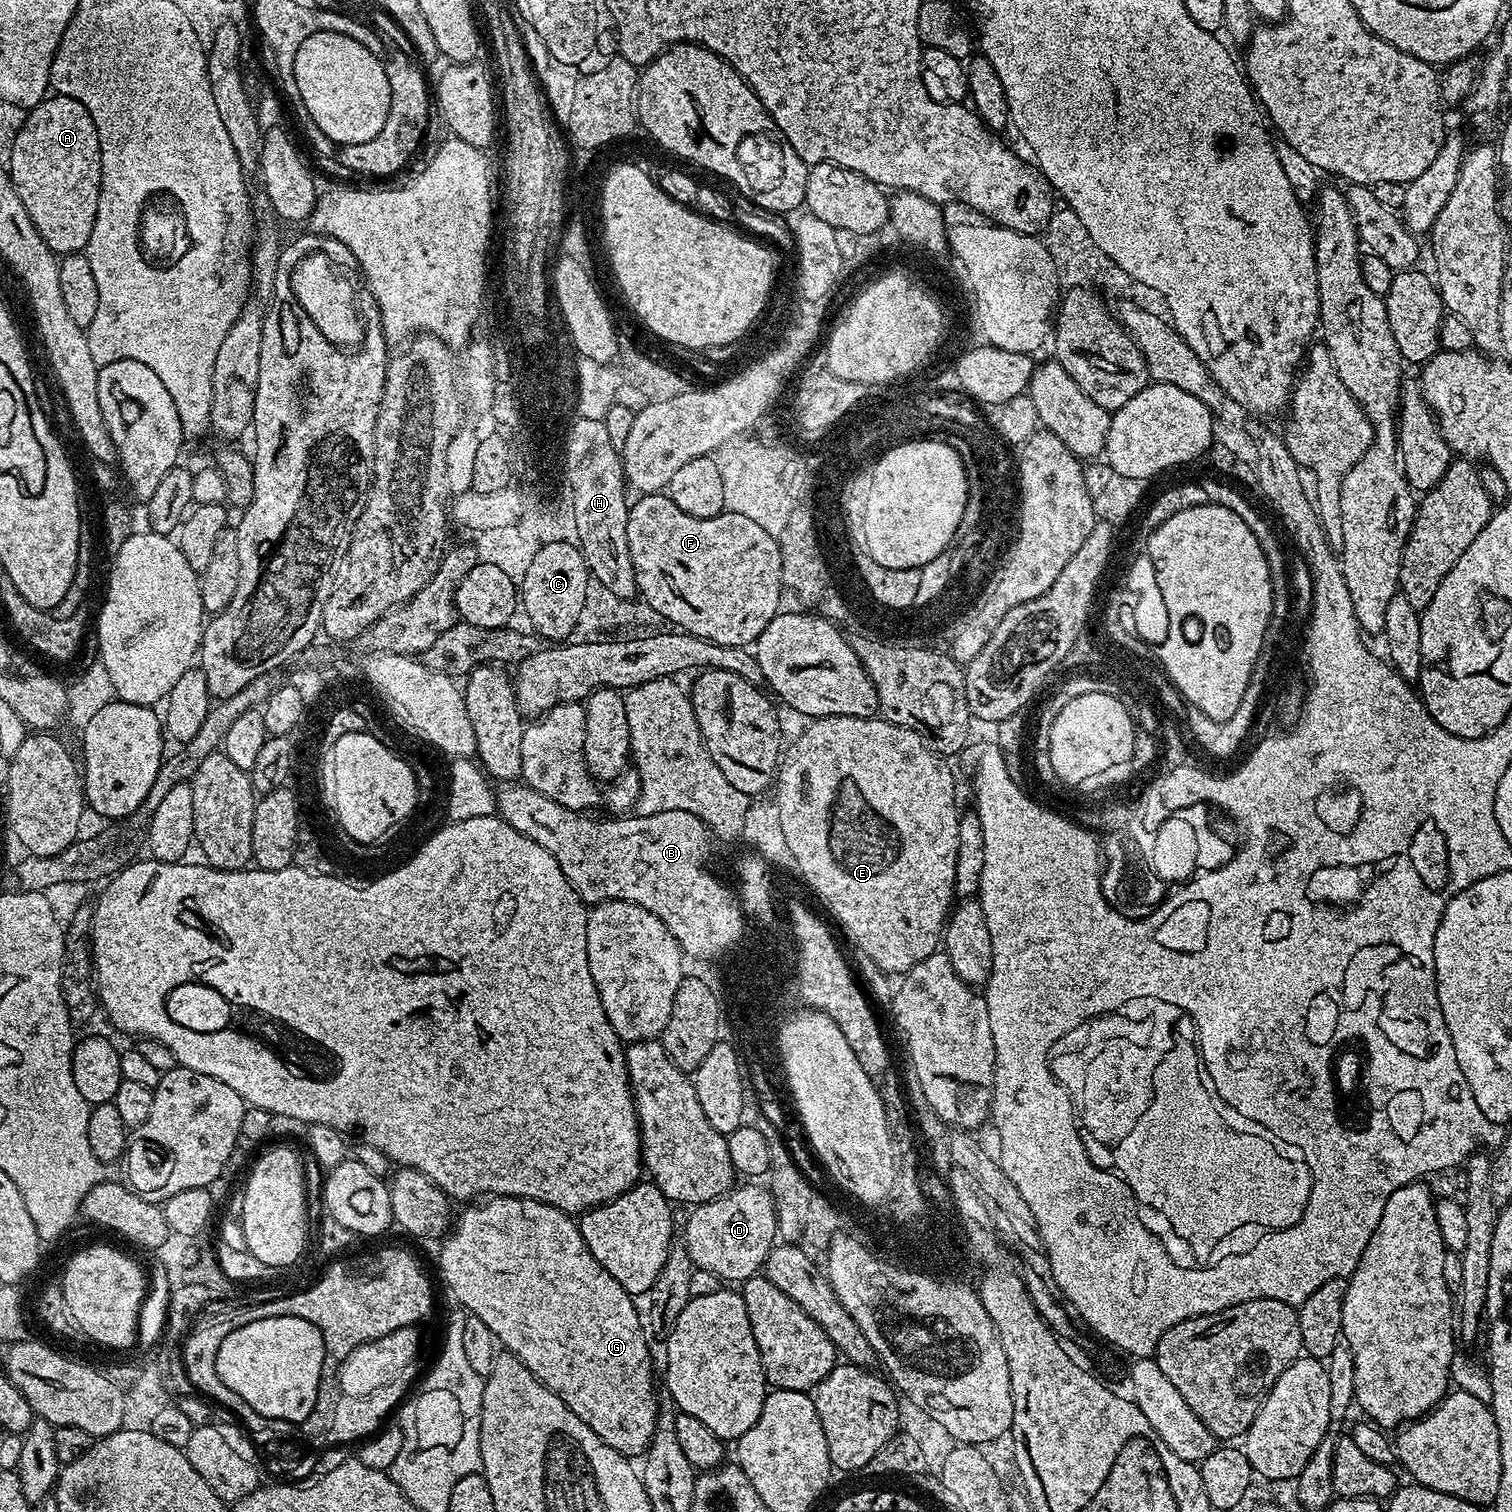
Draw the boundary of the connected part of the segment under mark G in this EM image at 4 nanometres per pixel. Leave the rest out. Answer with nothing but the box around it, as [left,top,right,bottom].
[440,1196,658,1457]

